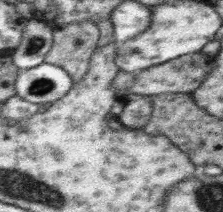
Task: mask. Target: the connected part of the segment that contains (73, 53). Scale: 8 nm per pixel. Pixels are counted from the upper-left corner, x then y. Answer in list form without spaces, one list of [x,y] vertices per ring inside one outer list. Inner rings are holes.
[[[72,22],[70,26],[56,26],[53,31],[54,42],[43,60],[62,67],[72,78],[72,83],[83,80],[98,42],[96,25],[92,22]]]

